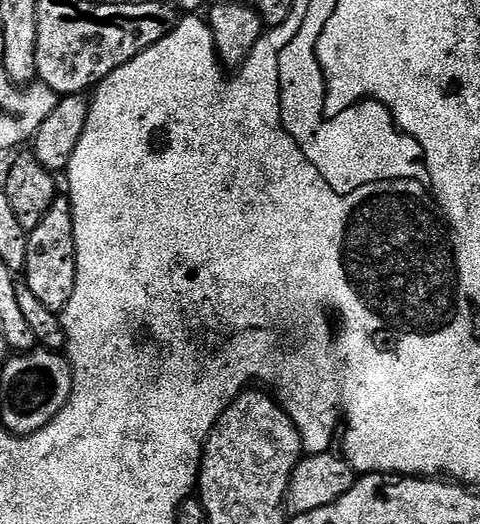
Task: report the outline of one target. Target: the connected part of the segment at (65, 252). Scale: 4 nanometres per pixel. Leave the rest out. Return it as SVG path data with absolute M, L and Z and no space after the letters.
M56 196L49 211L27 235L29 251L25 255L25 267L21 277L33 291L33 296L49 311L62 314L64 307L73 299L73 287L77 283L77 259L75 258L75 236L73 235L73 215L71 202L66 196Z

